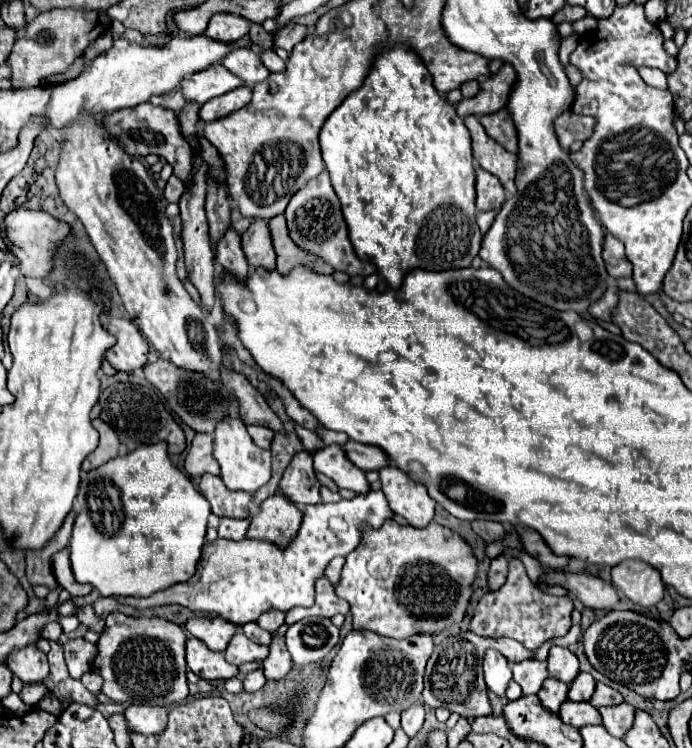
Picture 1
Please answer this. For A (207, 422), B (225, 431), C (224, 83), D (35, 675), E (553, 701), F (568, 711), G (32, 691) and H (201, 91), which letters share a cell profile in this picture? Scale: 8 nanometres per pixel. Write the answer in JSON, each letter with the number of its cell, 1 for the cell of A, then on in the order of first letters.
{"A":1,"B":2,"C":3,"D":4,"E":5,"F":6,"G":7,"H":3}

